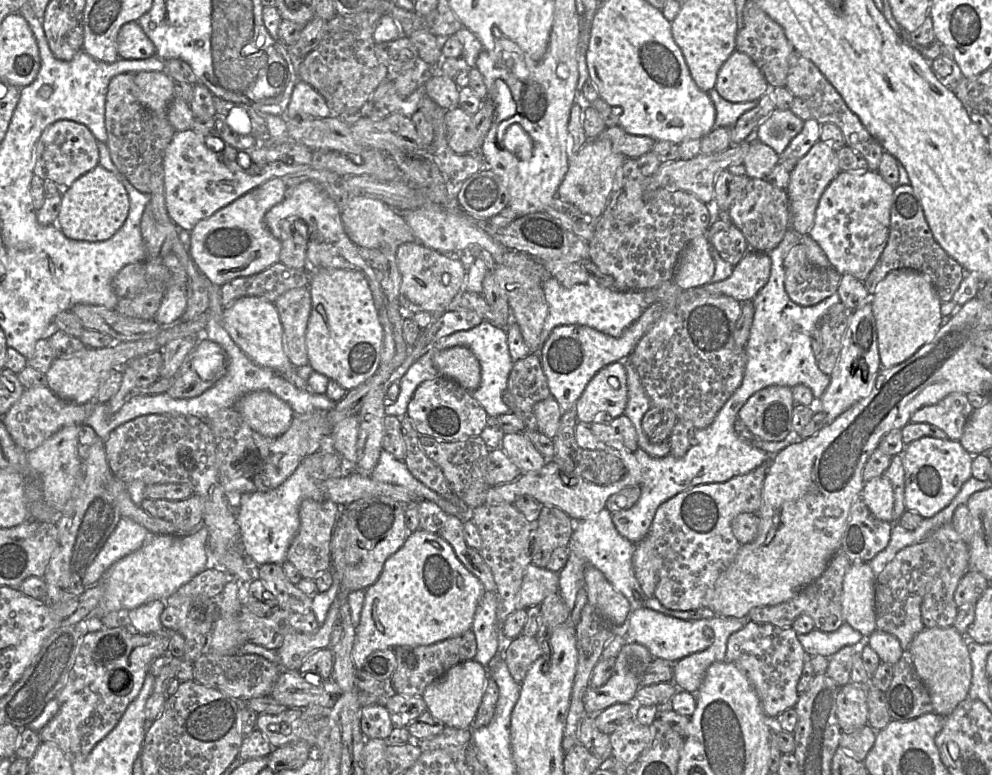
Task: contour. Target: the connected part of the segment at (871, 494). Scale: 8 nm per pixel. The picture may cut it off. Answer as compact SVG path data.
M881 475L865 481L861 496L875 517L898 523L893 522L894 491L887 477Z

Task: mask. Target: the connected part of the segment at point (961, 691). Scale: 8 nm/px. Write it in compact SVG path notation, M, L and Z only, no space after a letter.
M954 627L924 628L911 642L909 651L917 674L928 690L933 705L933 713L949 716L965 699L972 681L972 665L967 648L967 638Z

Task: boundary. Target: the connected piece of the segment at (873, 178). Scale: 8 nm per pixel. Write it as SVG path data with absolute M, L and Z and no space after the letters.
M841 171L823 192L808 235L818 243L831 266L842 276L851 274L864 282L879 260L889 237L890 208L895 187L887 183L878 171Z

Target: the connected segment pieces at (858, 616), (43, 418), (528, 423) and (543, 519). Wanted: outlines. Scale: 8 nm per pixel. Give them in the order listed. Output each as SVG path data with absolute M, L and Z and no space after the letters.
M852 563L843 580L843 620L865 638L877 630L875 580L876 576L869 563Z
M48 386L25 389L19 400L1 418L13 441L25 452L38 448L61 428L81 426L93 411L97 402L85 404L67 402L58 397Z
M530 353L514 362L508 378L508 390L515 398L515 412L529 430L537 430L535 405L551 396L538 353Z
M542 505L537 519L537 527L530 534L530 556L531 563L546 568L551 553L558 547L567 547L573 533L574 521L563 510L556 506Z

